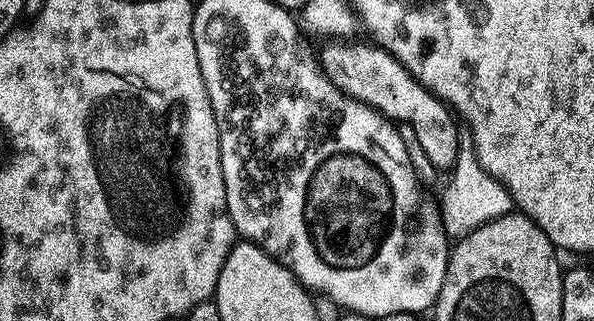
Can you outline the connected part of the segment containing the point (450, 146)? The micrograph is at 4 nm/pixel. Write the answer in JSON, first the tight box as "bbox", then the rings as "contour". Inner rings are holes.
{"bbox":[318,39,460,171],"contour":[[[332,39],[318,49],[320,68],[347,97],[369,105],[389,121],[414,127],[418,144],[426,151],[426,159],[437,171],[451,170],[460,142],[456,135],[457,120],[449,106],[436,93],[420,84],[408,68],[375,43],[363,45],[360,39]]]}

